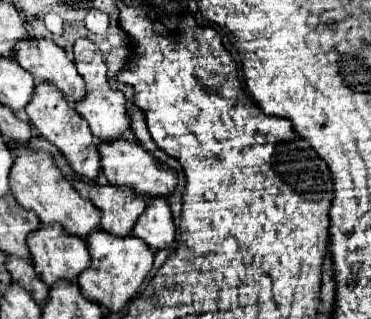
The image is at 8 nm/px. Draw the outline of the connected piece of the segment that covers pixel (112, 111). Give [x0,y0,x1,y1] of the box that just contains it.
[74,39,132,143]

